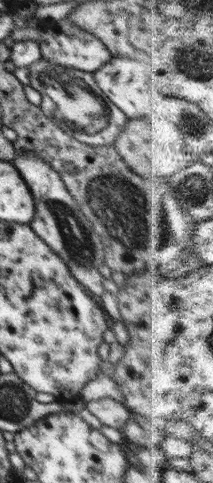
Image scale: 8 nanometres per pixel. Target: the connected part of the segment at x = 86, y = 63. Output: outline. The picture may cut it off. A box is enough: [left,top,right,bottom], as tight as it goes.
[37,19,111,72]

